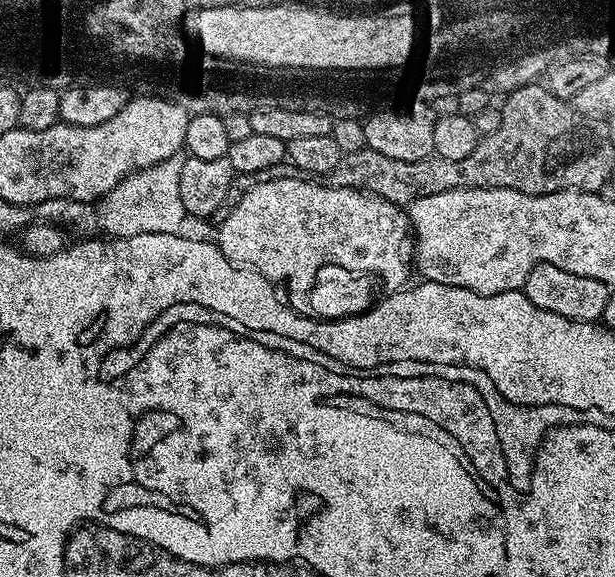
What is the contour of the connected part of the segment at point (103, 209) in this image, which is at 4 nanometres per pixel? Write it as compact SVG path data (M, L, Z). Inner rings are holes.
M177 154L160 161L155 167L134 171L91 207L71 199L44 201L36 208L37 218L47 223L65 225L67 228L79 227L80 230L86 231L82 233L97 233L102 237L116 239L136 237L136 233L177 235L183 230L182 222L187 222L188 219L184 205L180 202L182 160L183 156Z

